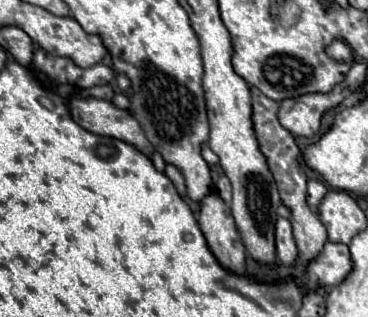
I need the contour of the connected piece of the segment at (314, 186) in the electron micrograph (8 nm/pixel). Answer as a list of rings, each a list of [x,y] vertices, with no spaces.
[[[309,180],[309,184],[307,184],[307,198],[305,200],[307,200],[307,204],[311,208],[317,208],[321,204],[321,200],[323,200],[325,194],[327,194],[327,188],[325,188],[323,182]]]

